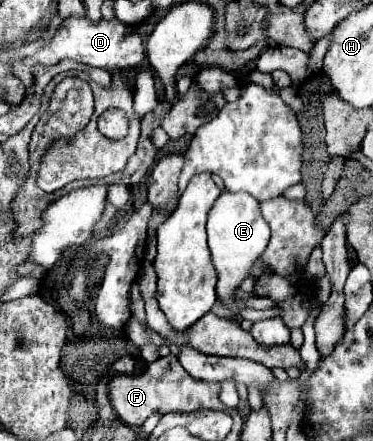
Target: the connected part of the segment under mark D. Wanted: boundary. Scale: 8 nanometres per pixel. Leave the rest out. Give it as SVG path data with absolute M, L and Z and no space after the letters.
M69 16L59 26L57 34L37 54L27 58L37 58L37 62L59 62L61 58L73 58L91 66L105 66L109 72L113 72L115 66L141 66L145 58L145 46L139 34L131 26L117 22L117 18L91 22L85 16Z

